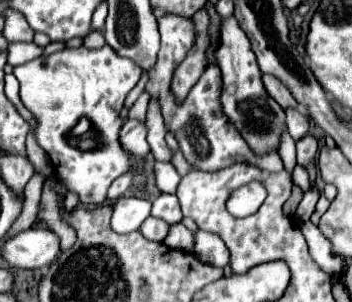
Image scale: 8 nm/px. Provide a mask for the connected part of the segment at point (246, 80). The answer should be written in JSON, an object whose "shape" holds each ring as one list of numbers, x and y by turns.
{"shape":[[232,17,222,19,220,25,220,43,214,51,216,65,222,71,224,89,222,89,222,107,230,121,236,125,240,135,250,143,256,153,266,153,278,147,280,131,286,127,284,109,268,95,262,83,262,73,258,71,256,55,250,49,250,41,246,33,240,29,238,21]]}

